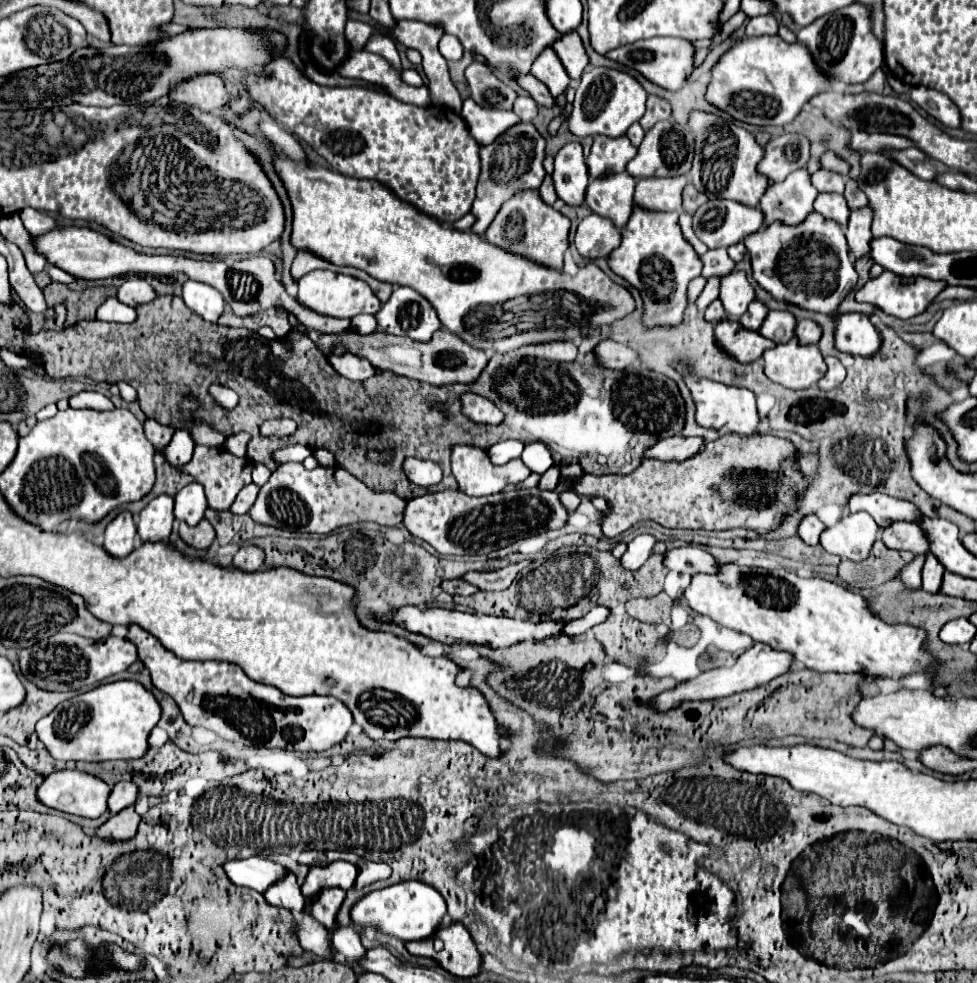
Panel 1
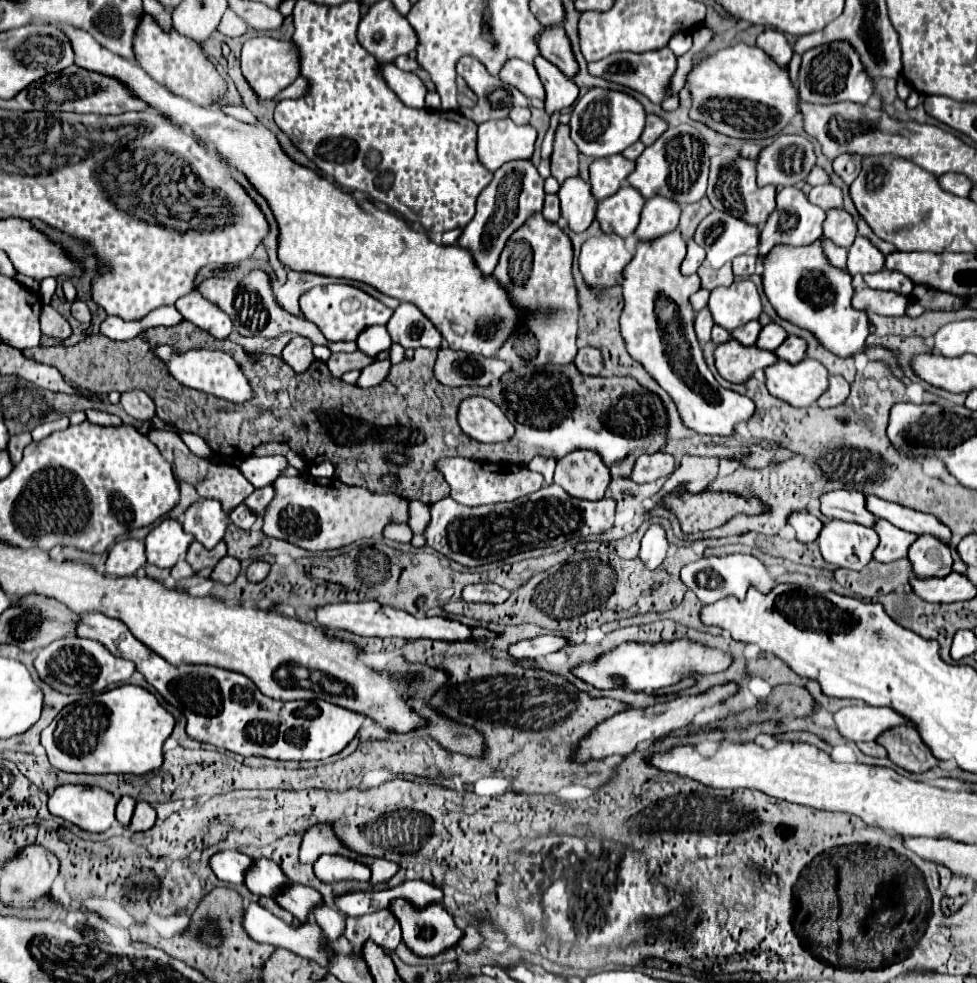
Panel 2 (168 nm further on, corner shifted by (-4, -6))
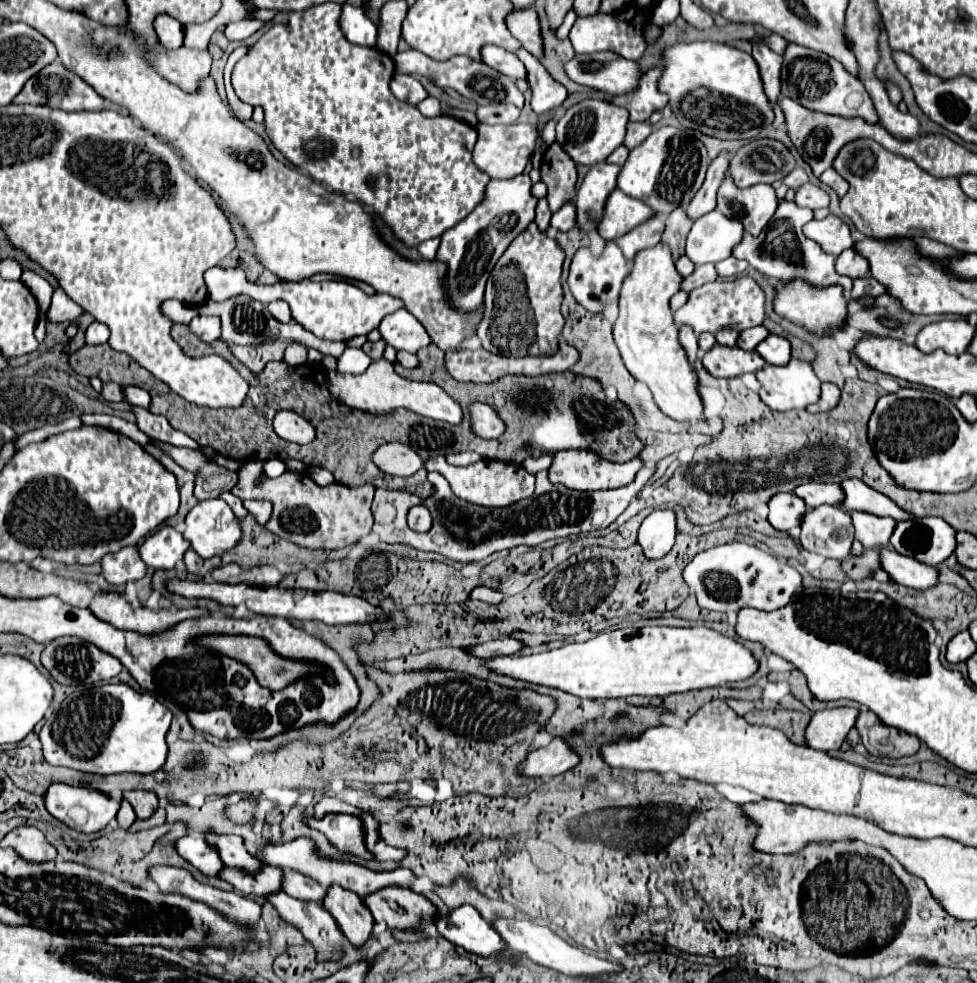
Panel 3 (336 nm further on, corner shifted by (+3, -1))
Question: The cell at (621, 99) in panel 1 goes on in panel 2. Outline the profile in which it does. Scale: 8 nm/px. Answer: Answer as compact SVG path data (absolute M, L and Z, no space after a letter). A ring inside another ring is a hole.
M590 88L582 98L578 98L572 118L570 118L570 136L578 150L590 158L604 158L624 152L632 146L644 130L646 112L644 106L630 94L608 88Z

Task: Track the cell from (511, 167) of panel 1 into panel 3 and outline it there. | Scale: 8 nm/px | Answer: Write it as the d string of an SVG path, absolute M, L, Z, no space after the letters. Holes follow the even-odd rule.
M519 175L507 181L489 181L487 197L477 205L465 221L459 221L453 229L441 235L441 245L437 251L437 261L447 265L445 293L447 301L461 313L471 313L481 307L483 291L491 269L497 259L509 247L509 243L535 219L537 199L531 195L529 175Z

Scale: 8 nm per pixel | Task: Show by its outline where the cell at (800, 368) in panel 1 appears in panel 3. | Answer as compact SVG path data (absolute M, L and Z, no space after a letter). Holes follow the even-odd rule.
M791 359L787 365L767 365L757 371L759 397L773 411L805 409L819 399L821 381L807 361Z

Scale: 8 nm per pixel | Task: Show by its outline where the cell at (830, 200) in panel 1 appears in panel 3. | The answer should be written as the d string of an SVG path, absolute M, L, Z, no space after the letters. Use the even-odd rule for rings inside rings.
M827 215L821 221L809 221L803 227L803 233L813 239L825 253L839 255L845 249L853 247L853 239L849 233L849 227L835 215Z

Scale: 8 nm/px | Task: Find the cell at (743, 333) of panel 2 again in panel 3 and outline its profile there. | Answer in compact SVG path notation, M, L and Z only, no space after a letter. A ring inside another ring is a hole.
M721 329L717 335L715 335L717 343L719 345L727 345L727 347L733 347L737 343L737 331L733 329Z

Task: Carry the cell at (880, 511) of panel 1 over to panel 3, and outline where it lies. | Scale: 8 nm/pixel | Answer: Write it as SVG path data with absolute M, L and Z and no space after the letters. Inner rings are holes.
M809 481L805 485L799 485L793 491L797 497L801 497L807 507L819 507L823 503L827 505L841 505L843 501L843 491L837 483L819 483L819 481Z

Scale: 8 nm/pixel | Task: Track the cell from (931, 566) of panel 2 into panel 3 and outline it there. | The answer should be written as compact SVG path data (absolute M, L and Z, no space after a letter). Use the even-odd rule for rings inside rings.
M921 517L897 523L891 545L925 565L943 563L955 549L955 531L939 517Z

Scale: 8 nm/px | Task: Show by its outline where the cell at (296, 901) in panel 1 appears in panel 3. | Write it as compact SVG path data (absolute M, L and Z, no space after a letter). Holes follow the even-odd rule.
M207 831L205 841L209 841L209 845L217 849L221 861L227 867L237 867L243 871L257 871L263 865L255 855L245 851L243 839L237 835L219 835L219 833Z

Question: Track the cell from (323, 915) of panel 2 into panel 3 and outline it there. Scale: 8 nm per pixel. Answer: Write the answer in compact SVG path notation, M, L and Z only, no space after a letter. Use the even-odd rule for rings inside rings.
M283 871L283 879L281 879L281 889L289 895L293 895L295 899L301 901L317 901L321 903L321 899L325 897L325 889L321 889L321 885L317 885L311 877L305 877L303 873L297 871Z

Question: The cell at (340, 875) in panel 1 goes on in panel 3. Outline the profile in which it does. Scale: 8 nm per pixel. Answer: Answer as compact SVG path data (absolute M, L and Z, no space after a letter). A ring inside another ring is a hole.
M309 809L305 813L305 823L317 831L321 831L337 849L345 853L359 855L363 859L371 859L373 855L365 849L365 829L363 821L355 815L327 813L323 819L317 819Z

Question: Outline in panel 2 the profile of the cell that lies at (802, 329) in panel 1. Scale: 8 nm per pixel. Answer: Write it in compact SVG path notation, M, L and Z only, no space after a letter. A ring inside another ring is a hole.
M788 336L780 350L776 350L776 356L782 360L788 360L790 364L798 364L802 358L806 358L808 344L800 336Z

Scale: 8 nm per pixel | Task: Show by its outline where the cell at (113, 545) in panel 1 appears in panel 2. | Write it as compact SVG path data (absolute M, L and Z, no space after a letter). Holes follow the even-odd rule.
M126 538L110 548L106 560L106 574L114 578L130 576L136 574L144 562L146 562L144 542L136 538Z

